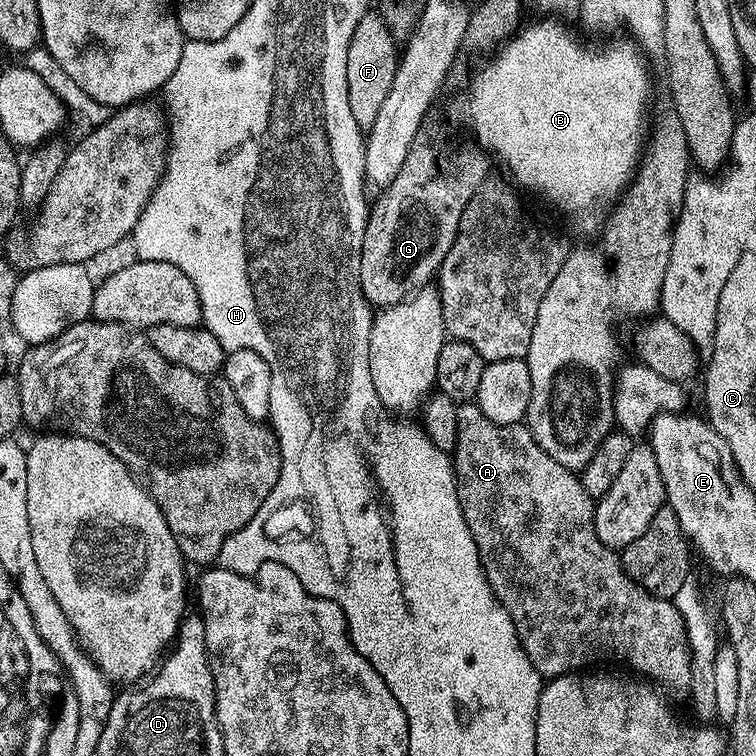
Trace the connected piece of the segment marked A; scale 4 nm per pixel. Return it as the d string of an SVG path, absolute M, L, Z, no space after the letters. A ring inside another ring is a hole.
M475 402L456 405L456 413L458 414L458 442L456 443L456 451L451 453L451 458L452 467L456 469L458 502L462 506L466 526L470 526L470 534L478 546L478 554L482 562L482 570L486 574L486 582L492 593L498 598L500 605L506 610L506 614L510 614L518 638L522 642L522 650L526 650L526 658L530 658L534 670L538 670L541 678L551 678L576 674L589 666L604 666L607 660L616 660L630 664L633 673L639 674L649 681L659 682L661 685L664 683L665 686L663 685L663 687L669 693L687 693L692 686L692 651L686 638L686 626L682 614L671 599L652 596L638 582L631 580L626 574L623 559L618 555L617 549L608 548L600 541L594 526L594 518L596 517L594 497L586 494L579 475L573 469L554 462L554 458L550 458L550 454L546 454L546 450L542 450L542 446L538 446L538 442L532 431L528 429L527 423L499 424L494 422L482 414L482 410Z

